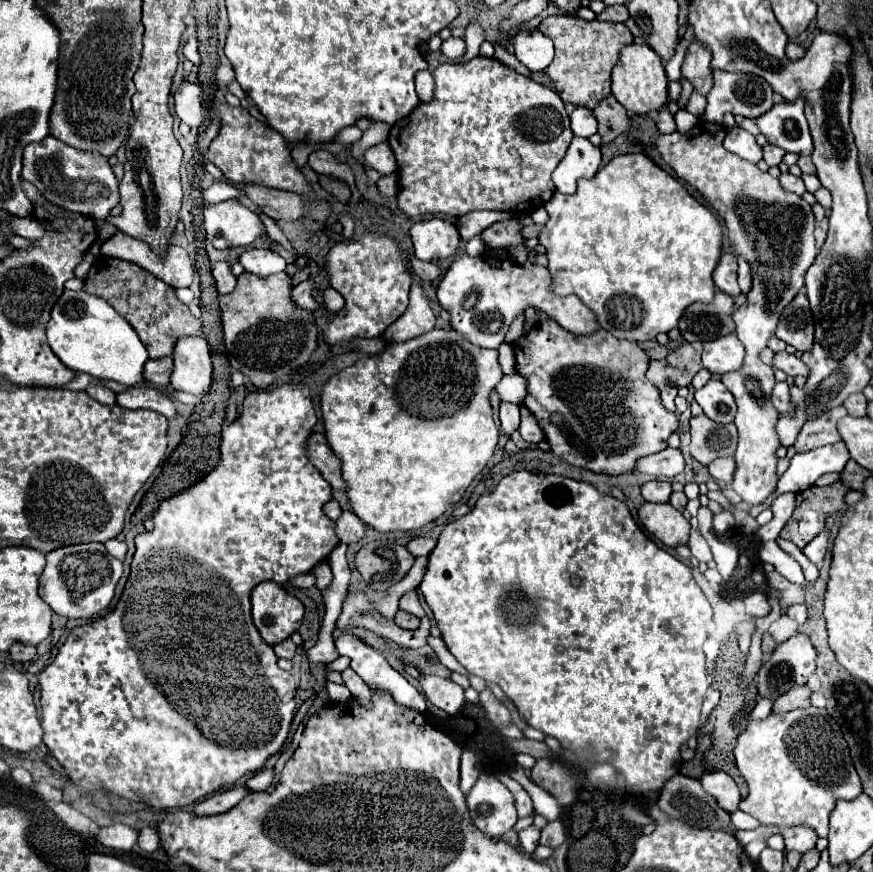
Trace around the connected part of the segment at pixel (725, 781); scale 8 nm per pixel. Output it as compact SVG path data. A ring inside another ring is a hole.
M723 771L707 772L701 778L703 788L717 800L717 804L727 810L735 812L739 808L739 788L733 778Z

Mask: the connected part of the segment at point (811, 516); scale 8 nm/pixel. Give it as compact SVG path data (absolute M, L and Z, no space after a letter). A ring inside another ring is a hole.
M843 482L829 486L811 486L797 494L797 506L789 522L781 530L781 538L805 548L823 528L825 520L845 506L845 494L851 488Z

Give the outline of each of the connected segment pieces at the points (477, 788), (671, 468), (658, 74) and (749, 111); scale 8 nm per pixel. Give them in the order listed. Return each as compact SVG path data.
M481 774L477 778L467 794L467 806L475 826L491 838L509 832L517 822L513 794L491 774Z
M665 448L663 452L645 456L635 466L637 472L645 472L653 476L667 476L667 478L681 474L683 468L685 468L685 458L679 448Z
M629 44L623 48L621 58L613 68L611 94L625 110L633 114L647 114L651 110L661 110L667 104L667 82L661 58L645 44Z
M715 70L715 84L707 94L707 108L703 118L709 122L723 122L727 112L741 114L745 118L759 118L773 106L773 90L765 80L755 74L737 74Z

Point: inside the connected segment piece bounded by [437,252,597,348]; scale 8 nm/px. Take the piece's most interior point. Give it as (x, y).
(484, 295)

